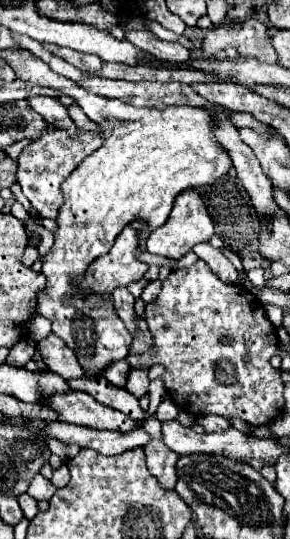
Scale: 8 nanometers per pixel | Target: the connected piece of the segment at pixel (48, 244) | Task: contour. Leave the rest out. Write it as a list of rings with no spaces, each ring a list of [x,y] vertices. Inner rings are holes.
[[[24,221],[24,226],[40,235],[40,243],[37,248],[39,254],[46,254],[52,248],[54,236],[46,230],[41,224],[33,221]]]

